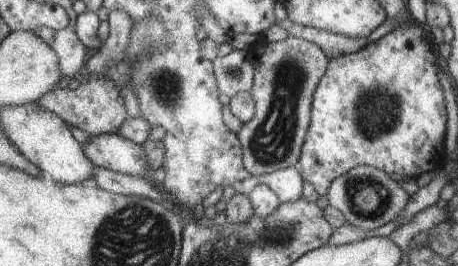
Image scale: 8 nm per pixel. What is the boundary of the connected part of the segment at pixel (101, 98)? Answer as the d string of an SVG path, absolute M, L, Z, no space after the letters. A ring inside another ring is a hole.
M108 75L91 76L84 85L80 84L74 90L56 87L45 93L37 102L39 106L58 115L70 127L79 127L90 136L116 133L129 116L125 101Z

